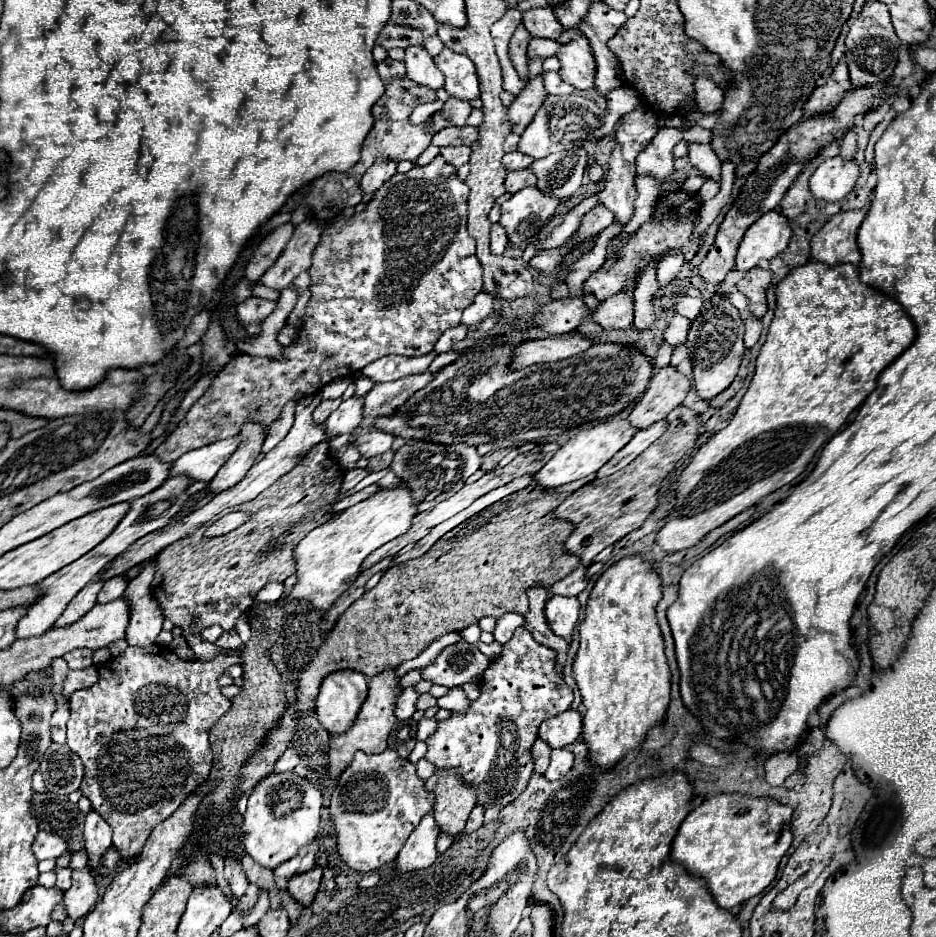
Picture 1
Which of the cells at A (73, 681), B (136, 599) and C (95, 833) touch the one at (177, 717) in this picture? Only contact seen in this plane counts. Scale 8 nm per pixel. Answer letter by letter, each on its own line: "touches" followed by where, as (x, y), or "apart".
A: touches (85, 687)
B: touches (141, 646)
C: touches (107, 823)

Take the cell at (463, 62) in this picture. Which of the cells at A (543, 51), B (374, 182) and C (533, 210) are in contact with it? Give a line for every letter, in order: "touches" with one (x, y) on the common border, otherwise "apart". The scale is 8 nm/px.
A: apart
B: apart
C: apart

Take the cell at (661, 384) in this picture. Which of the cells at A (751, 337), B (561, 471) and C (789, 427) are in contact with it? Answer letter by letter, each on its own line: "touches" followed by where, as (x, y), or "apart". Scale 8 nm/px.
A: apart
B: touches (631, 424)
C: apart

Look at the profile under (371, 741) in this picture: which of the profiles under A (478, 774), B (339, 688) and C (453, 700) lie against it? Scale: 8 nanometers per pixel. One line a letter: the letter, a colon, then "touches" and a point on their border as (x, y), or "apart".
A: apart
B: touches (357, 712)
C: apart

